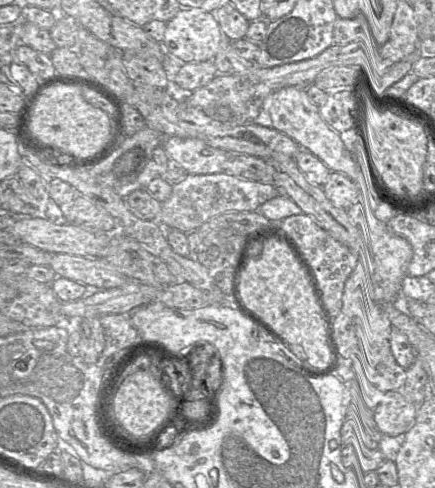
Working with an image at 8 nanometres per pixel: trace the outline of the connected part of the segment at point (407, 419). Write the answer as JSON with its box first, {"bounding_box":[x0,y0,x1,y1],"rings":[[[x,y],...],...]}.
{"bounding_box":[373,390,418,437],"rings":[[[399,390],[388,391],[383,401],[373,409],[380,431],[389,437],[405,434],[413,425],[418,405],[405,399]]]}

